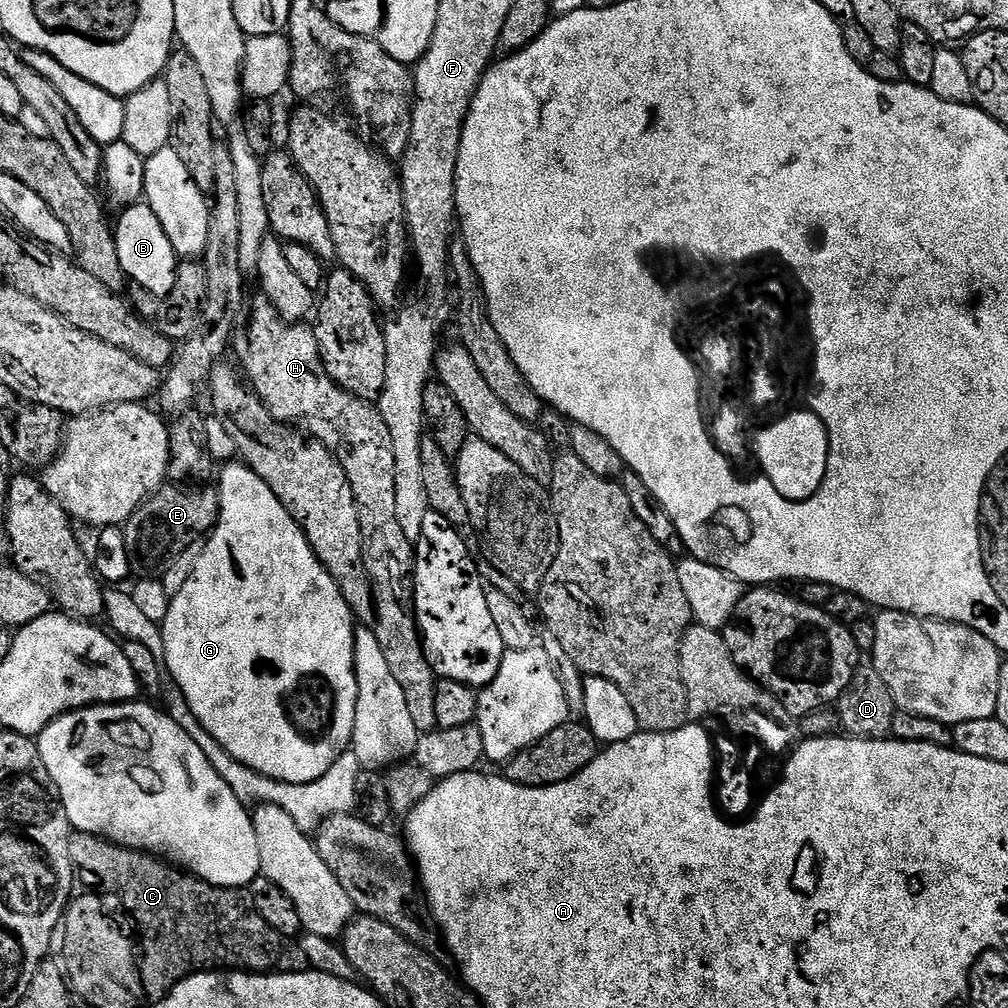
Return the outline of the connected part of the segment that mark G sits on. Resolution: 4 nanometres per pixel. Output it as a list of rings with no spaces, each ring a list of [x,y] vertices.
[[[228,462],[223,465],[222,471],[219,473],[218,491],[220,494],[220,519],[216,521],[216,527],[214,531],[207,537],[206,543],[203,545],[202,551],[198,559],[196,559],[196,565],[194,570],[190,574],[190,578],[186,582],[186,586],[182,586],[182,590],[177,596],[171,597],[171,604],[169,606],[169,612],[166,614],[166,618],[162,623],[162,631],[164,633],[164,649],[166,650],[166,668],[172,671],[172,676],[176,679],[178,687],[184,691],[184,700],[188,703],[189,708],[193,714],[196,715],[197,720],[208,731],[207,735],[217,741],[217,743],[225,748],[234,758],[238,758],[238,762],[242,762],[246,766],[250,766],[258,774],[263,776],[269,776],[275,780],[281,780],[287,784],[305,784],[306,782],[314,782],[318,778],[322,778],[326,774],[326,770],[330,770],[330,766],[334,766],[334,762],[343,752],[349,751],[352,742],[352,731],[354,730],[354,722],[356,721],[356,703],[360,695],[358,694],[358,682],[356,681],[356,637],[354,635],[354,613],[352,607],[346,602],[346,598],[340,592],[339,586],[336,585],[336,579],[328,573],[323,564],[320,563],[319,558],[315,554],[315,550],[312,548],[312,543],[308,541],[303,529],[300,528],[300,524],[292,513],[288,510],[288,505],[283,504],[279,497],[276,496],[274,490],[270,488],[267,482],[263,480],[254,469],[249,468],[247,463],[244,462]]]

